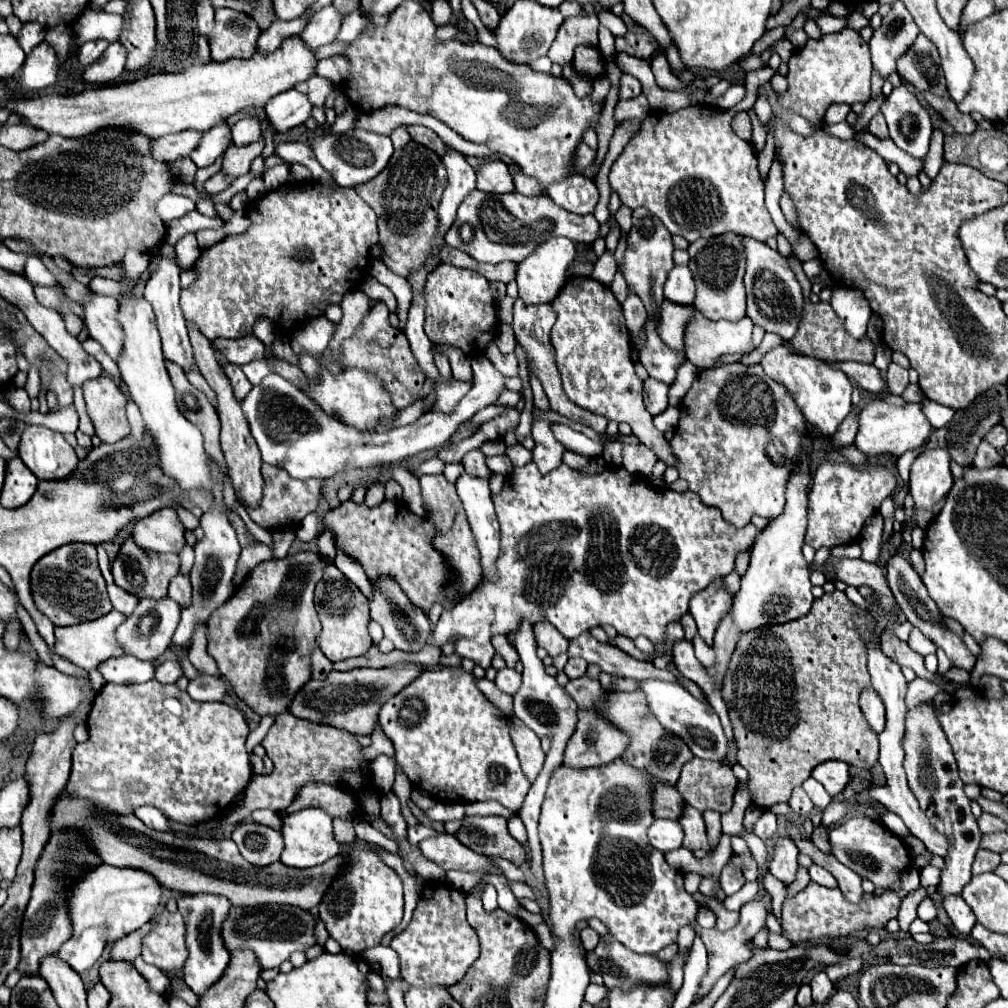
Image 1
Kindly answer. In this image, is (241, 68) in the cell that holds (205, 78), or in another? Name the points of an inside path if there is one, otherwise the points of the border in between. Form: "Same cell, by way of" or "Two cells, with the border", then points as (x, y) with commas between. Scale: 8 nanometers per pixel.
Same cell, by way of (225, 78)

